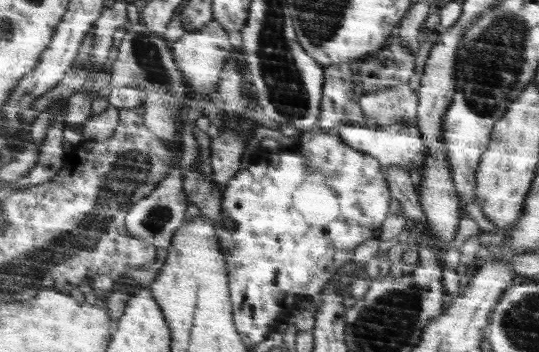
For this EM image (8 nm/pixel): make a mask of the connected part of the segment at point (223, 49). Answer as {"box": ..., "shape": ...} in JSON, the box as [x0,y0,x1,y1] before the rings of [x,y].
{"box":[170,19,234,94],"shape":[[[212,19],[202,29],[187,33],[178,41],[171,43],[170,48],[188,87],[196,93],[215,94],[223,65],[229,55],[234,53],[227,31]]]}

